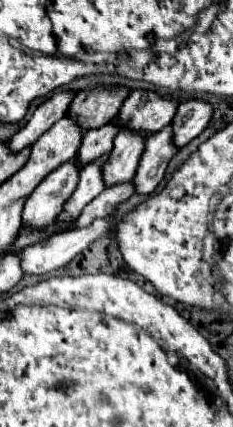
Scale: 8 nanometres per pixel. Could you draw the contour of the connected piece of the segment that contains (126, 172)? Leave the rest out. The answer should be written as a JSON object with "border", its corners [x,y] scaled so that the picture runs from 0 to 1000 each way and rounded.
{"border":[[[519,307],[494,321],[494,340],[468,358],[459,386],[442,386],[451,433],[502,433],[511,424],[562,424],[622,344],[622,321]]]}

